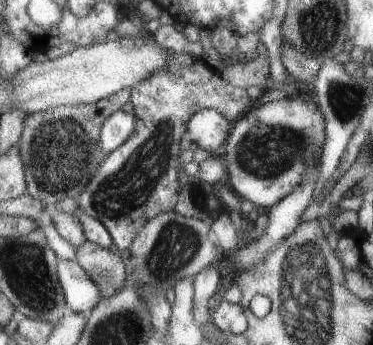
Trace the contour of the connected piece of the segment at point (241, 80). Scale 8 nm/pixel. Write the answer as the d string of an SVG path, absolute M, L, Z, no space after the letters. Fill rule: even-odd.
M260 49L258 57L252 61L234 61L225 65L221 71L223 79L232 86L248 89L257 86L261 89L268 88L268 75L270 75L270 57L266 51Z

